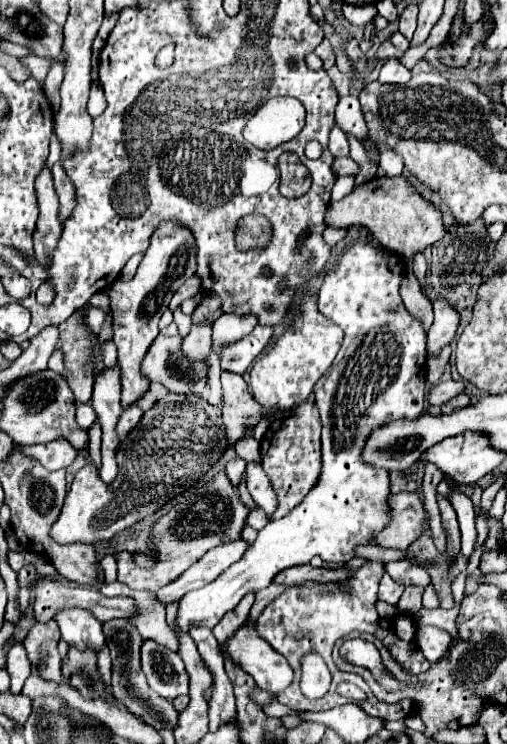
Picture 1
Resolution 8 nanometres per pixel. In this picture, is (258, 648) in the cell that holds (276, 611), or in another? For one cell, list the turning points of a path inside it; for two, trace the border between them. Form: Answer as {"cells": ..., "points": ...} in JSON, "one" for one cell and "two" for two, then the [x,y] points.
{"cells":"two","points":[[279,652],[264,638],[259,636],[255,624],[257,618],[261,615],[262,609],[265,609],[284,593]]}

